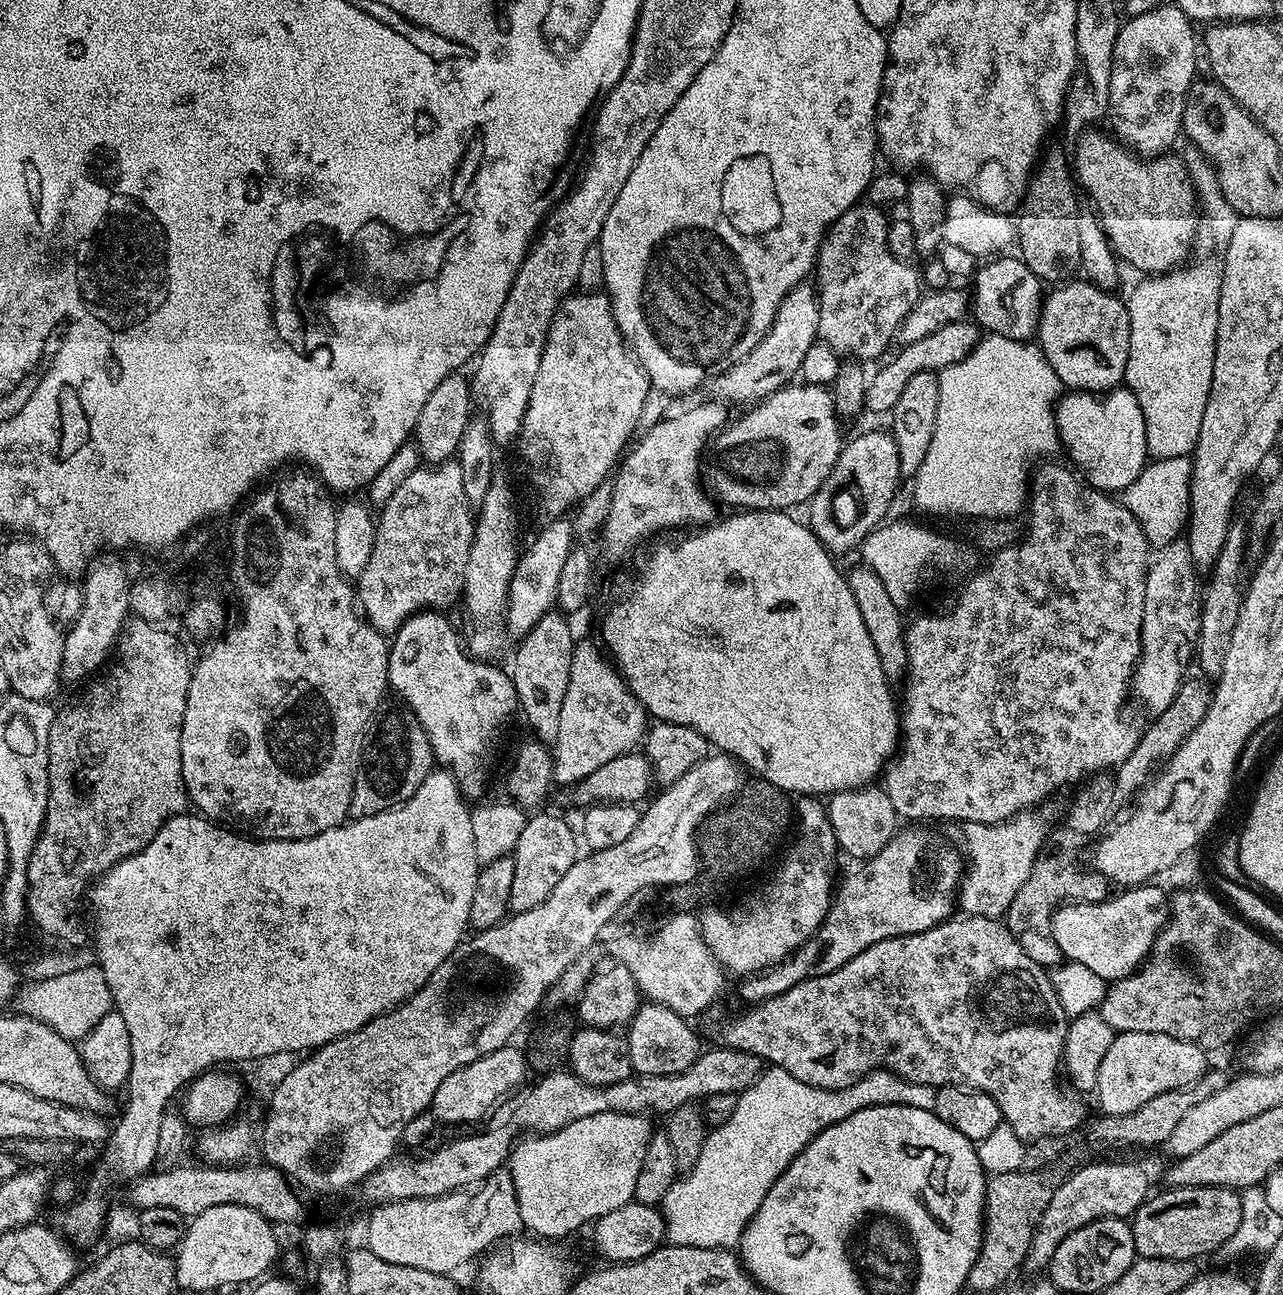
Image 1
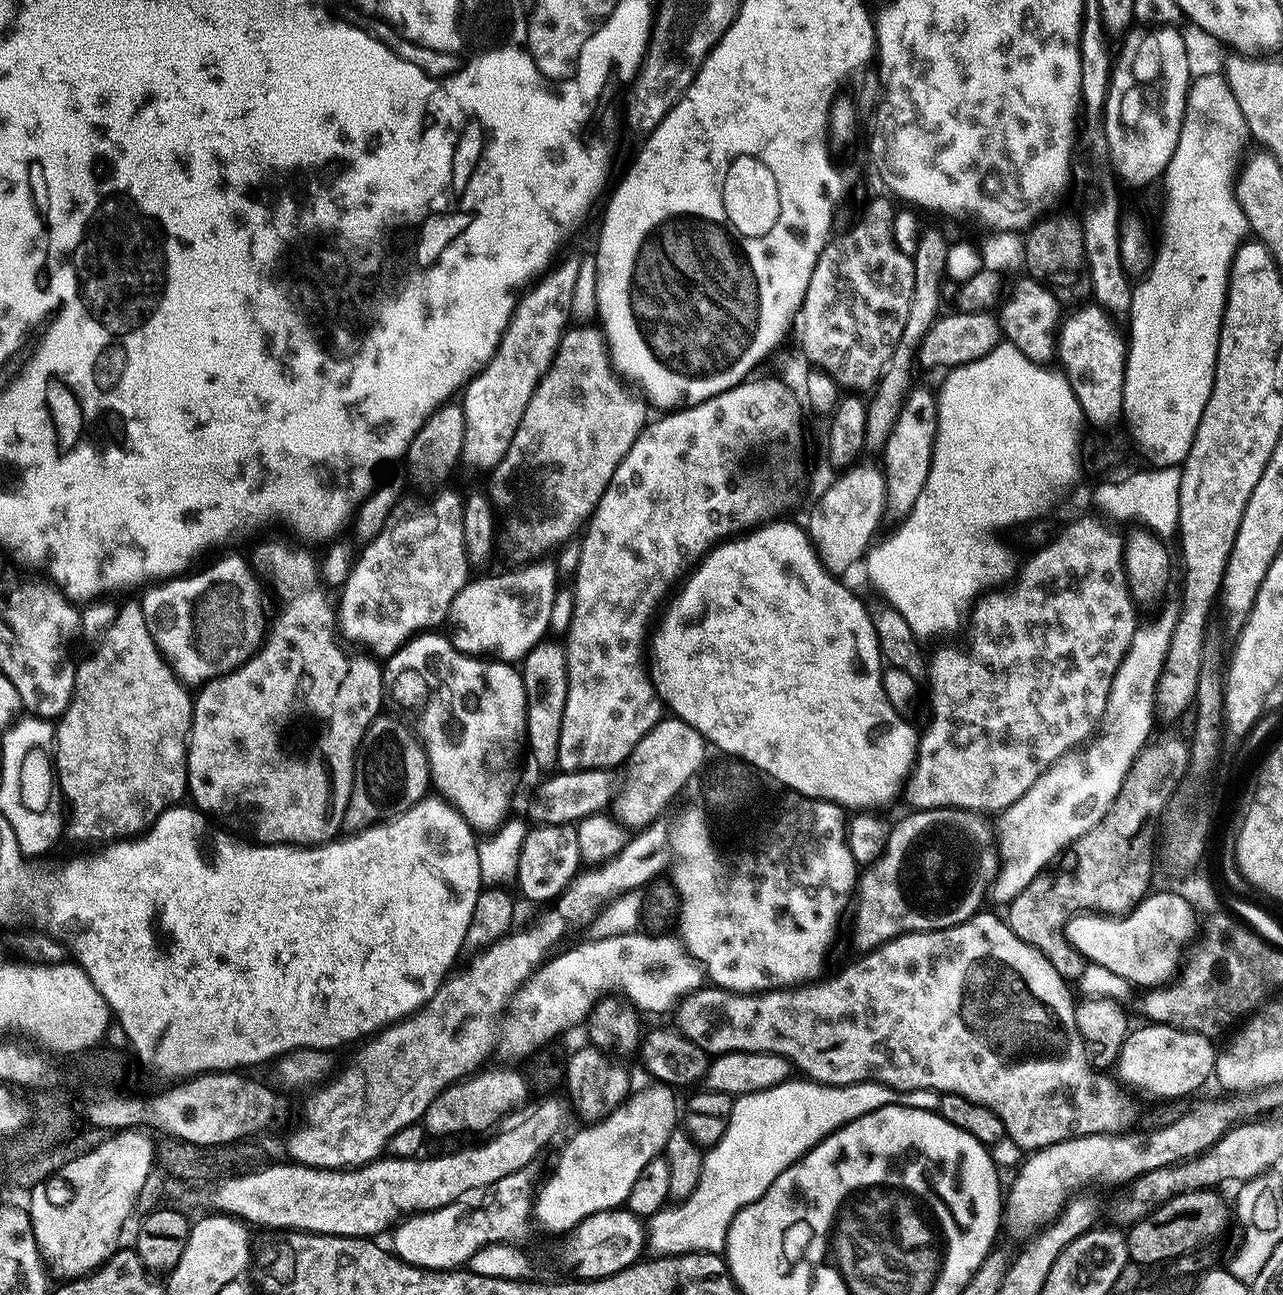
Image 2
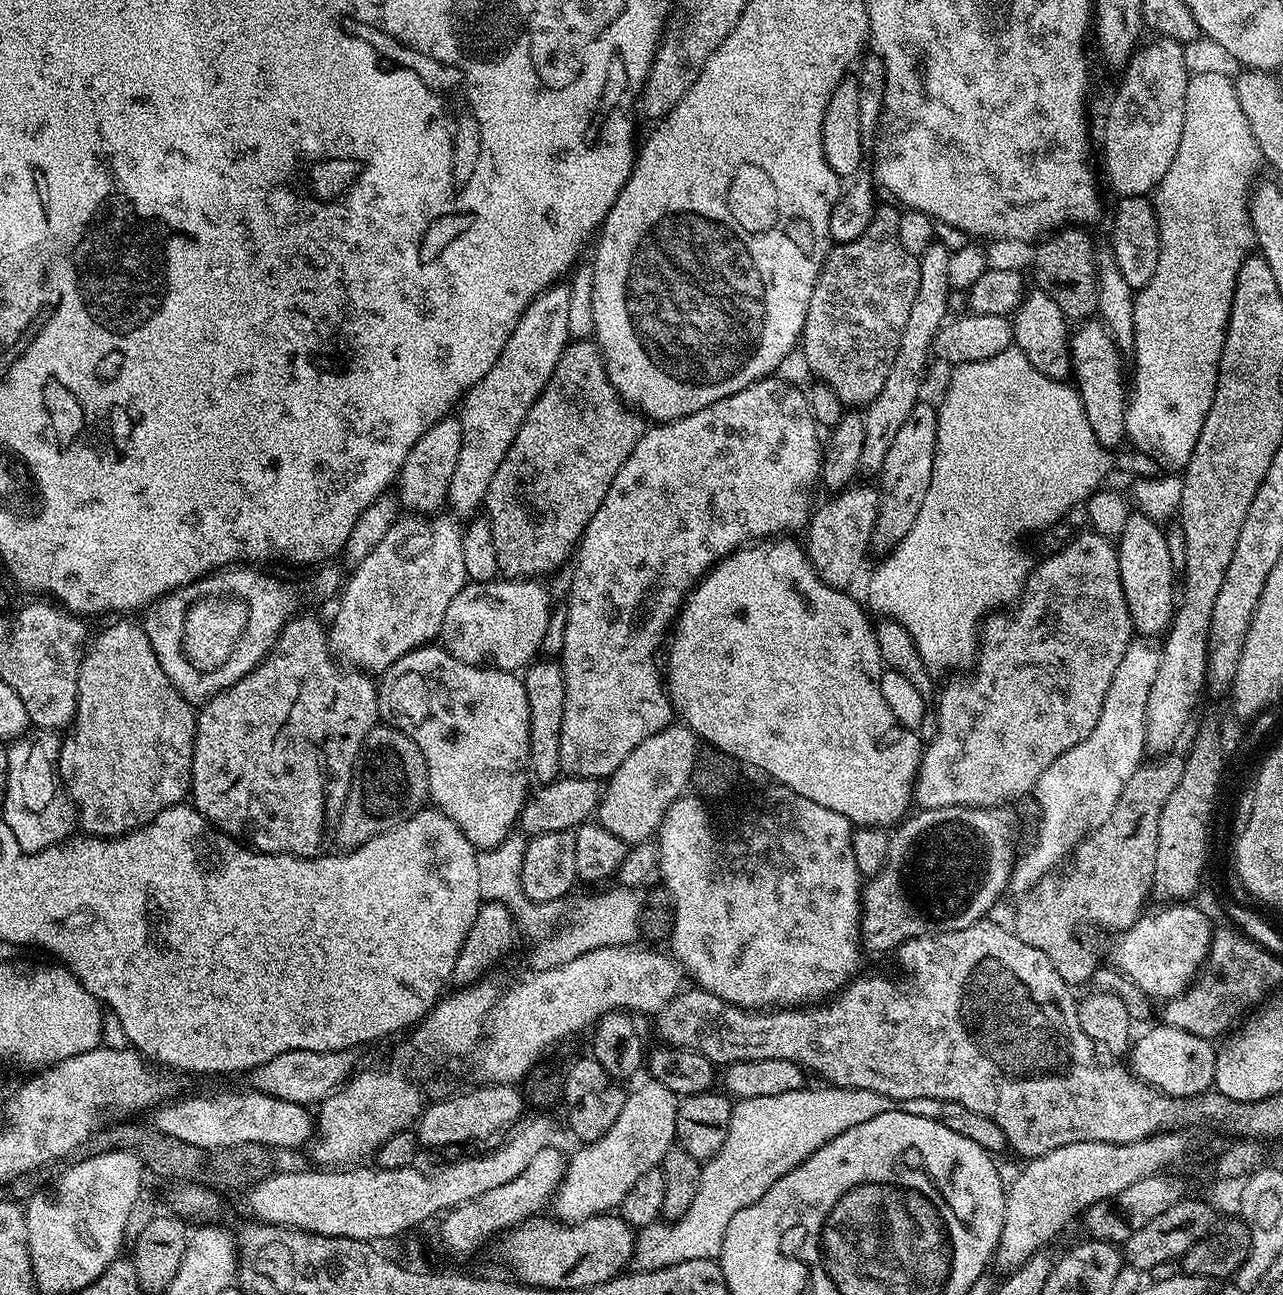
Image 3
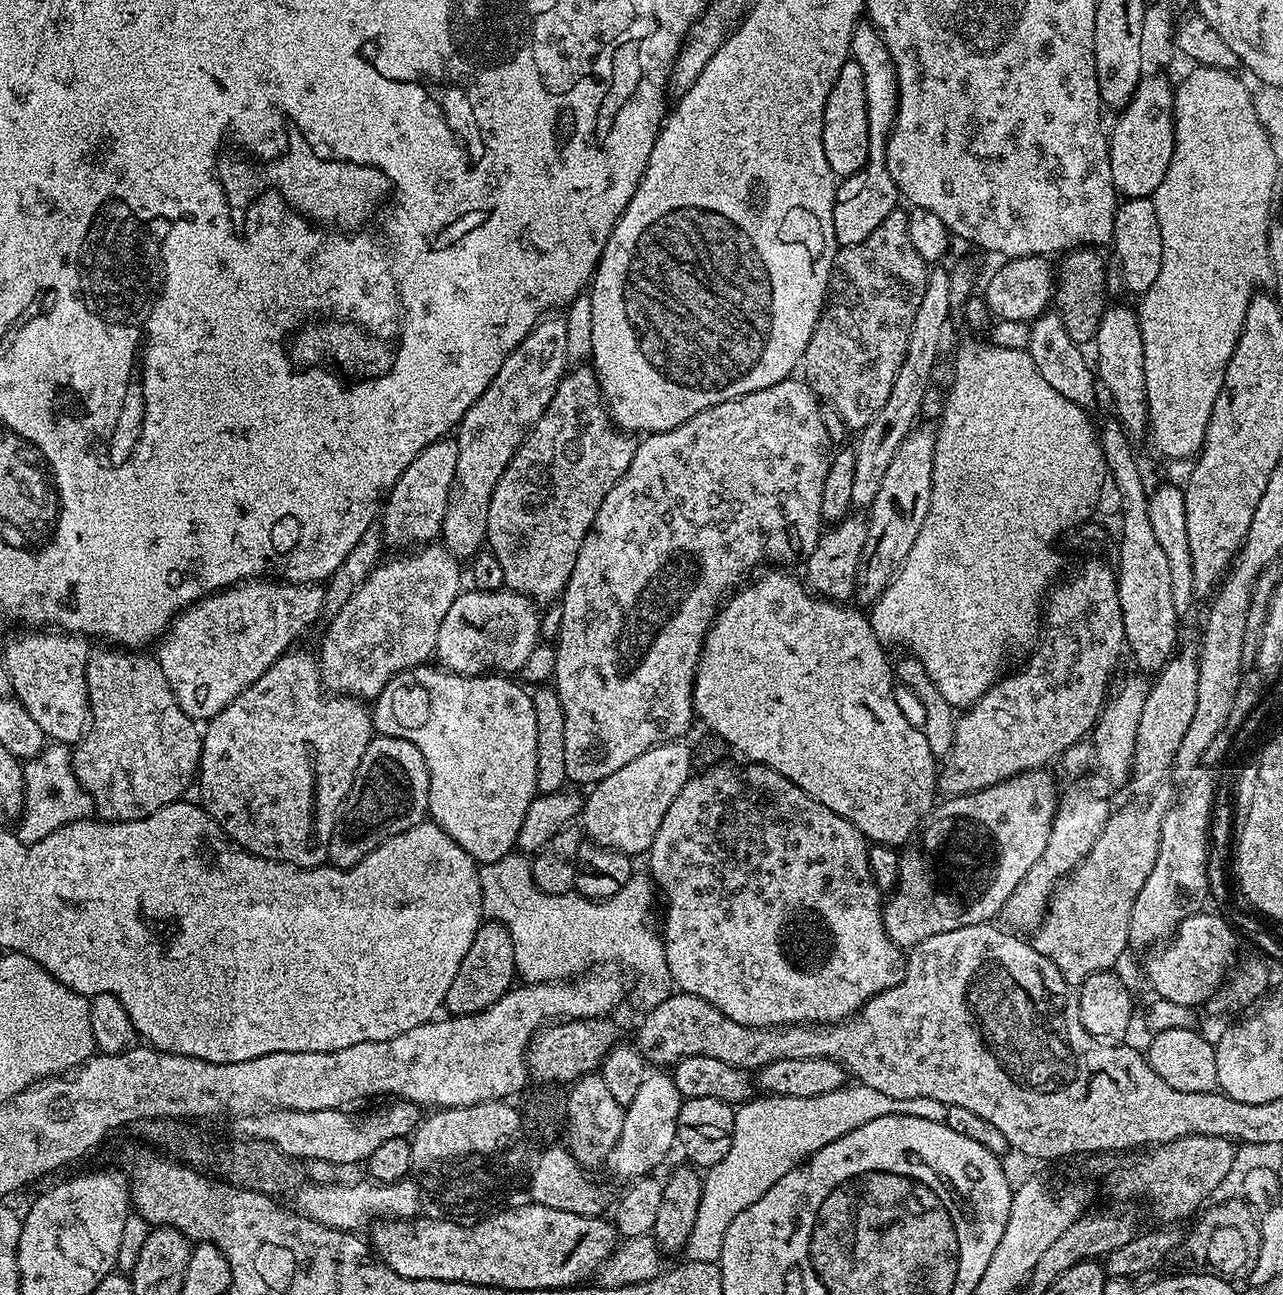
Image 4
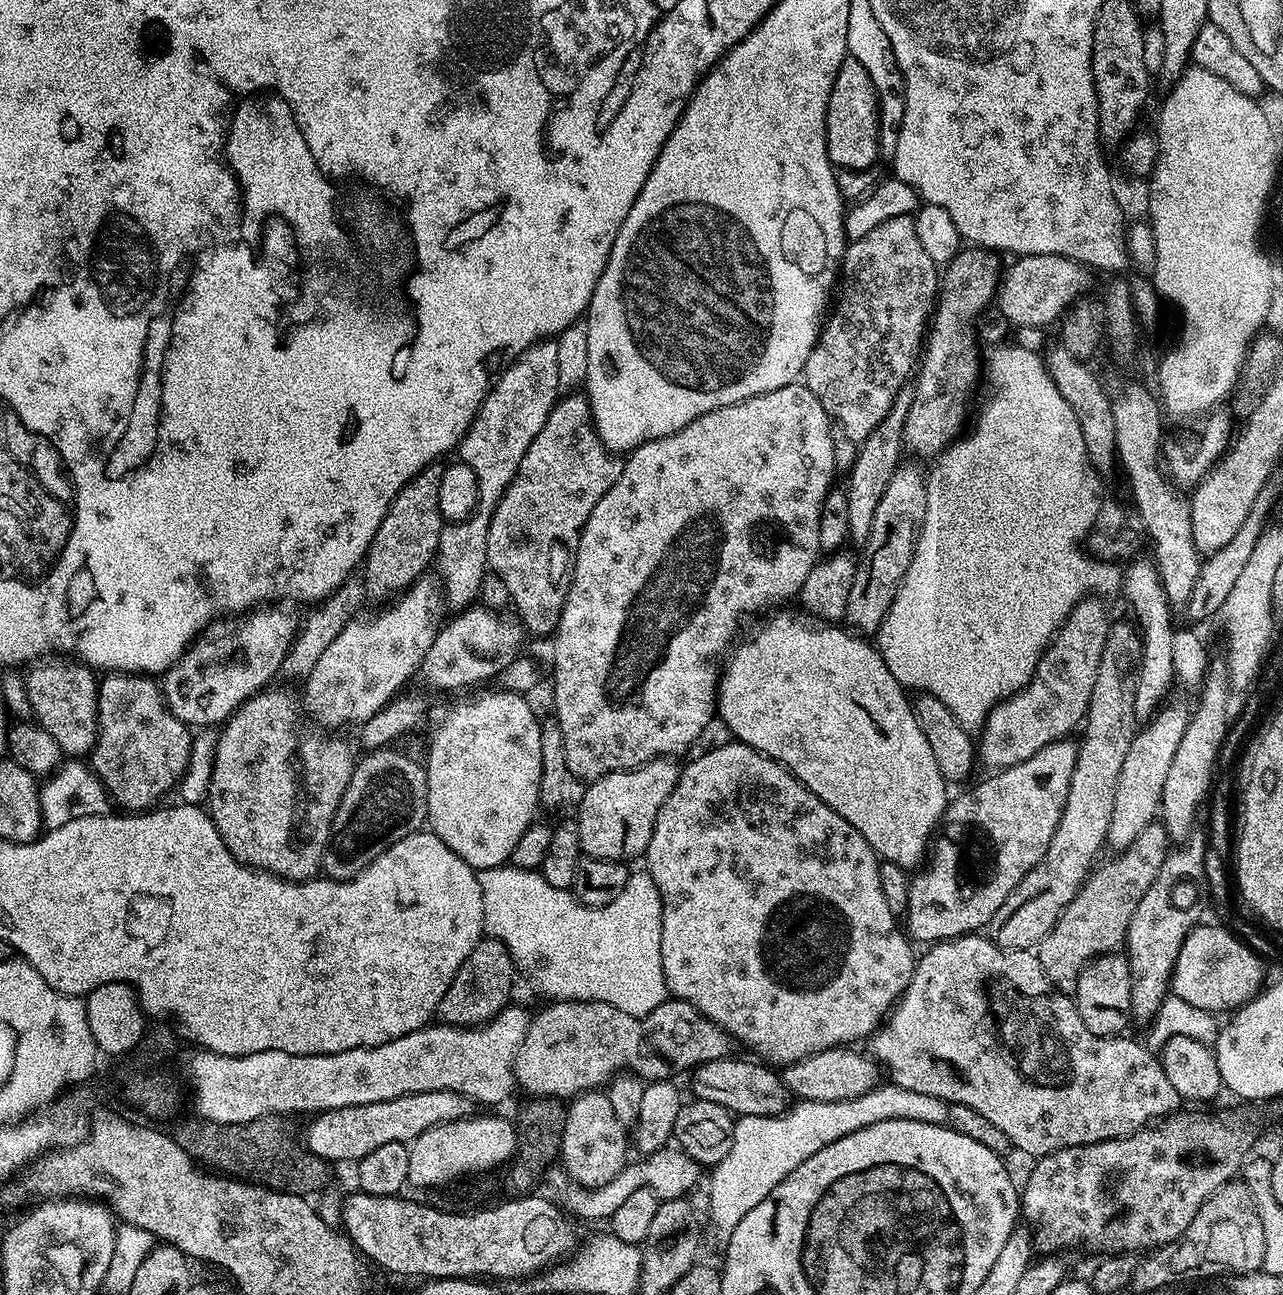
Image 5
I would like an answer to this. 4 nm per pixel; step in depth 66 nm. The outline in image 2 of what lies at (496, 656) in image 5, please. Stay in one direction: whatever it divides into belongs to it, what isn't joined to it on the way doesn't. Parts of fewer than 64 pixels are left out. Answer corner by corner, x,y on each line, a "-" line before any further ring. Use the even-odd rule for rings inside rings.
537,558
516,567
520,568
506,573
505,576
488,576
485,580
469,579
464,588
458,590
448,611
446,632
459,652
468,656
495,658
501,662
520,662
526,653
534,650
538,641
549,635
550,610
553,609
554,596
558,589
555,563
548,558

